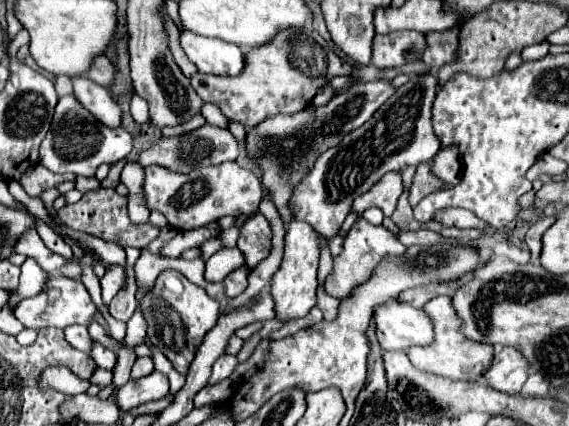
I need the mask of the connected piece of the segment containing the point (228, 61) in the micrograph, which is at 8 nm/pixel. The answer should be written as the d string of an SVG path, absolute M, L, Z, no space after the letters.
M189 30L179 32L179 42L187 58L197 64L199 72L205 74L239 74L243 70L243 52L229 42L219 38L207 38L191 34Z

